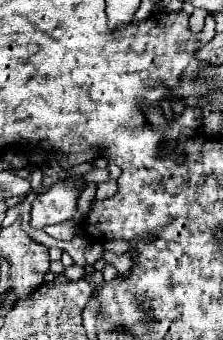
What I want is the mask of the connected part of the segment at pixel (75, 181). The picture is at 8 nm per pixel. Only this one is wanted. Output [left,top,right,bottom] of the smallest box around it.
[30,175,84,229]

